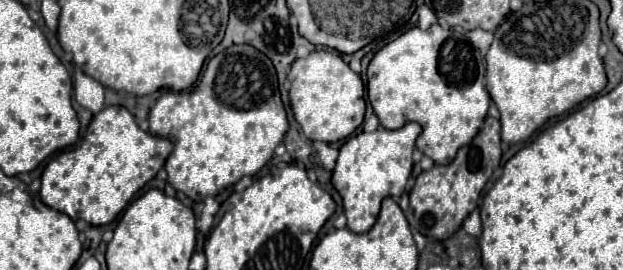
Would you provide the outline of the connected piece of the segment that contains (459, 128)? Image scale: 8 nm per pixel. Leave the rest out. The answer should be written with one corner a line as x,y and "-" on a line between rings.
431,25
427,31
413,27
395,41
387,43
369,63
367,91
375,115
385,129
401,129
411,121
421,125
423,131
417,139
417,149
431,157
437,165
449,165
449,161
453,161
457,155
457,149
473,141
487,117
491,103
491,97
485,89
485,57
465,37
445,31
439,25

